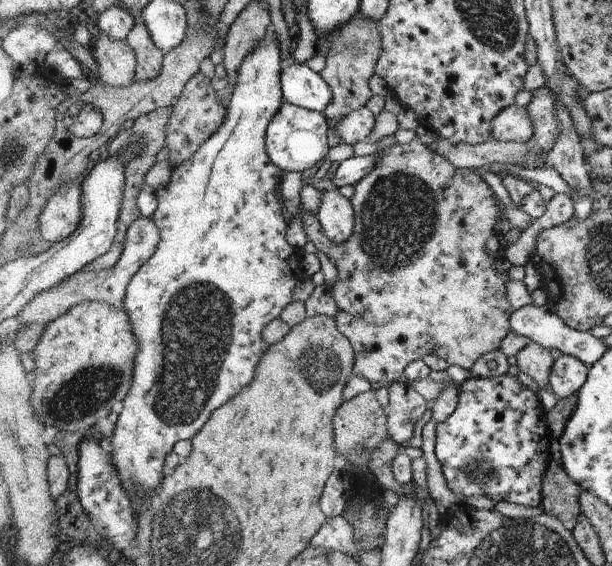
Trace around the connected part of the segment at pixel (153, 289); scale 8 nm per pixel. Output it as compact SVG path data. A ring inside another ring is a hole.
M267 39L260 41L258 46L243 60L238 69L238 78L232 98L226 107L227 115L224 117L224 123L203 145L196 155L175 167L172 180L166 185L161 186L158 191L160 206L153 215L157 225L162 231L162 240L159 244L157 253L137 272L137 275L131 281L128 287L128 294L125 299L125 309L130 313L134 323L138 340L140 341L140 355L136 361L136 379L132 387L132 393L125 400L124 409L117 422L116 433L113 443L108 444L114 462L117 466L119 475L124 481L132 500L134 501L134 491L143 490L148 496L156 492L161 492L165 481L165 461L167 455L175 452L176 445L180 441L195 439L200 431L212 420L213 414L221 409L222 405L231 401L239 391L243 391L255 377L258 365L261 365L261 359L271 347L263 341L261 331L263 327L280 317L281 312L291 303L293 289L297 289L297 269L299 269L299 253L297 248L291 247L286 238L288 223L283 216L282 204L277 200L277 191L281 183L282 175L285 173L277 164L274 164L269 157L267 150L267 129L281 107L283 95L279 83L279 73L281 71L281 53L279 53L279 41L277 39Z

